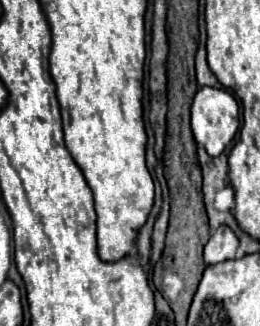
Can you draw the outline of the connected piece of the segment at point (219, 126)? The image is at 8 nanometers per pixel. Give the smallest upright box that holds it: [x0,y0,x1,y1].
[192,88,240,158]

